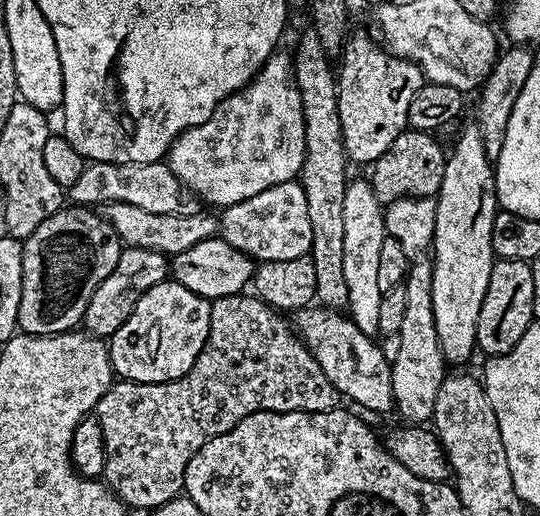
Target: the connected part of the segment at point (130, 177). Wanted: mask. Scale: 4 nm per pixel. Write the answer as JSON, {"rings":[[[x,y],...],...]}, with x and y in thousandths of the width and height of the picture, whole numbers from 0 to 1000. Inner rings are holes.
{"rings":[[[178,310],[156,324],[150,345],[135,353],[128,368],[128,388],[139,399],[189,399],[193,395],[237,395],[256,399],[261,407],[276,407],[281,415],[357,415],[370,409],[367,386],[344,384],[343,366],[320,337],[320,329],[306,314],[231,314],[204,318]],[[178,395],[178,397],[176,397]]]}

